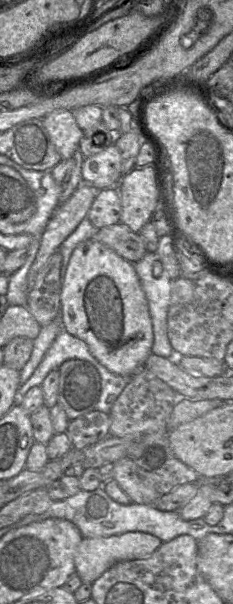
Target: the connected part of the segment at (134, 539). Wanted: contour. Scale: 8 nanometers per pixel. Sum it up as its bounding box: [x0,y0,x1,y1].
[75,532,163,583]

